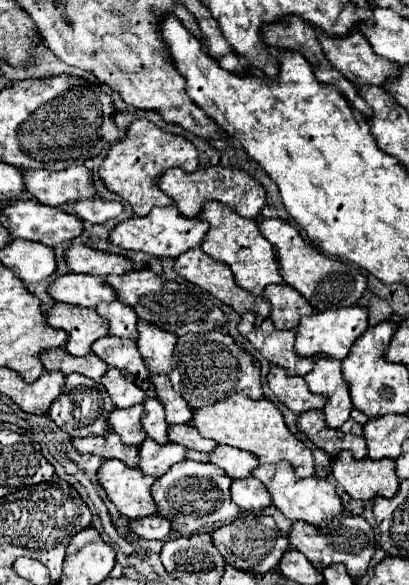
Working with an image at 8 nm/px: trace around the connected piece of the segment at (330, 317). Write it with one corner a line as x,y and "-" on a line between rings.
349,306
349,308
339,308
339,310
325,310
325,312
317,312
311,314
307,318
303,318
299,322
299,326
295,328
297,332
297,340
295,340
295,352
297,356
303,358
311,358
317,354
325,354
337,360
343,360
353,342
367,330
367,308
361,306

